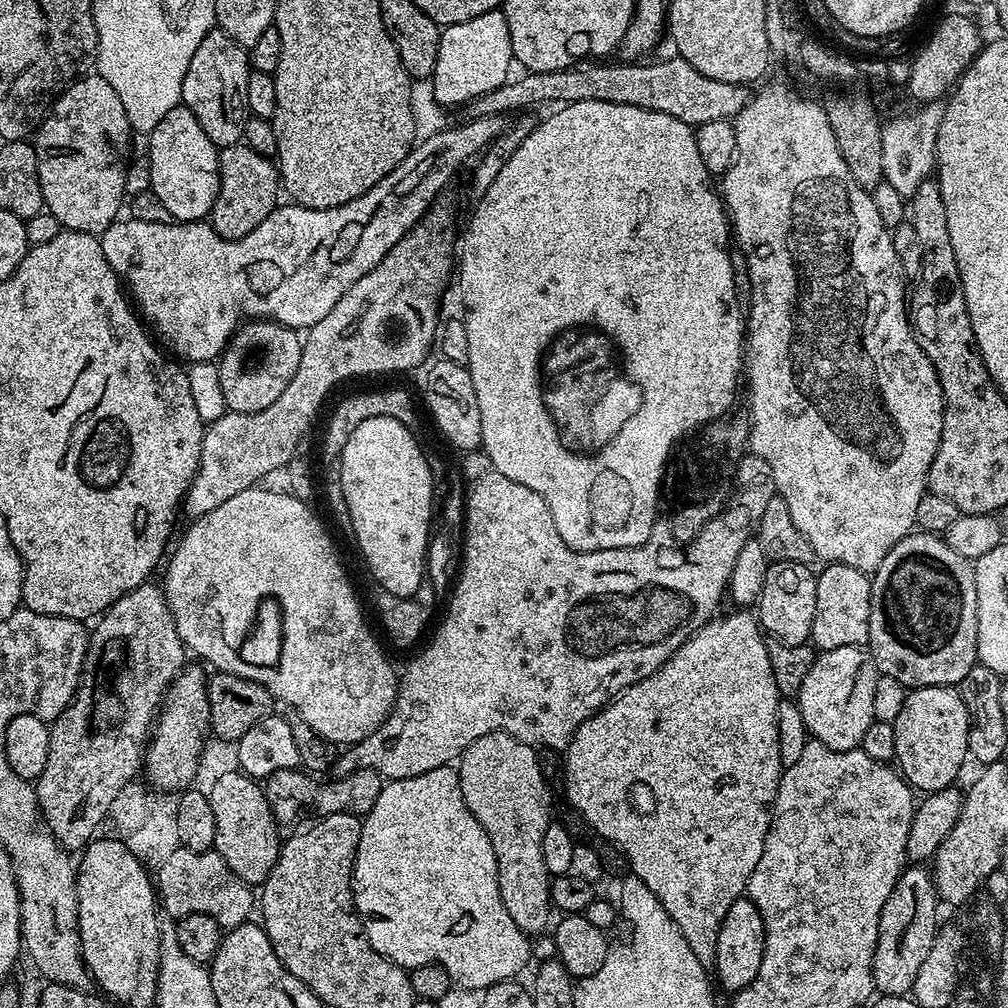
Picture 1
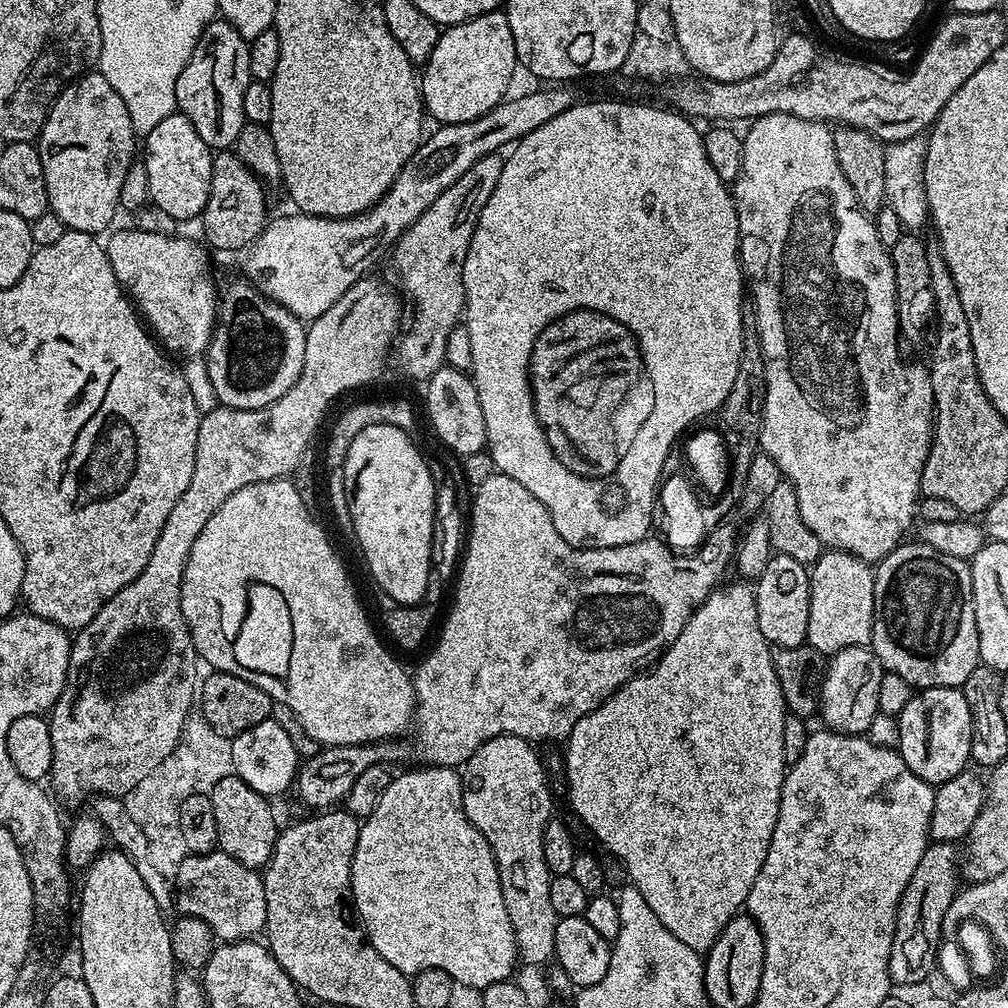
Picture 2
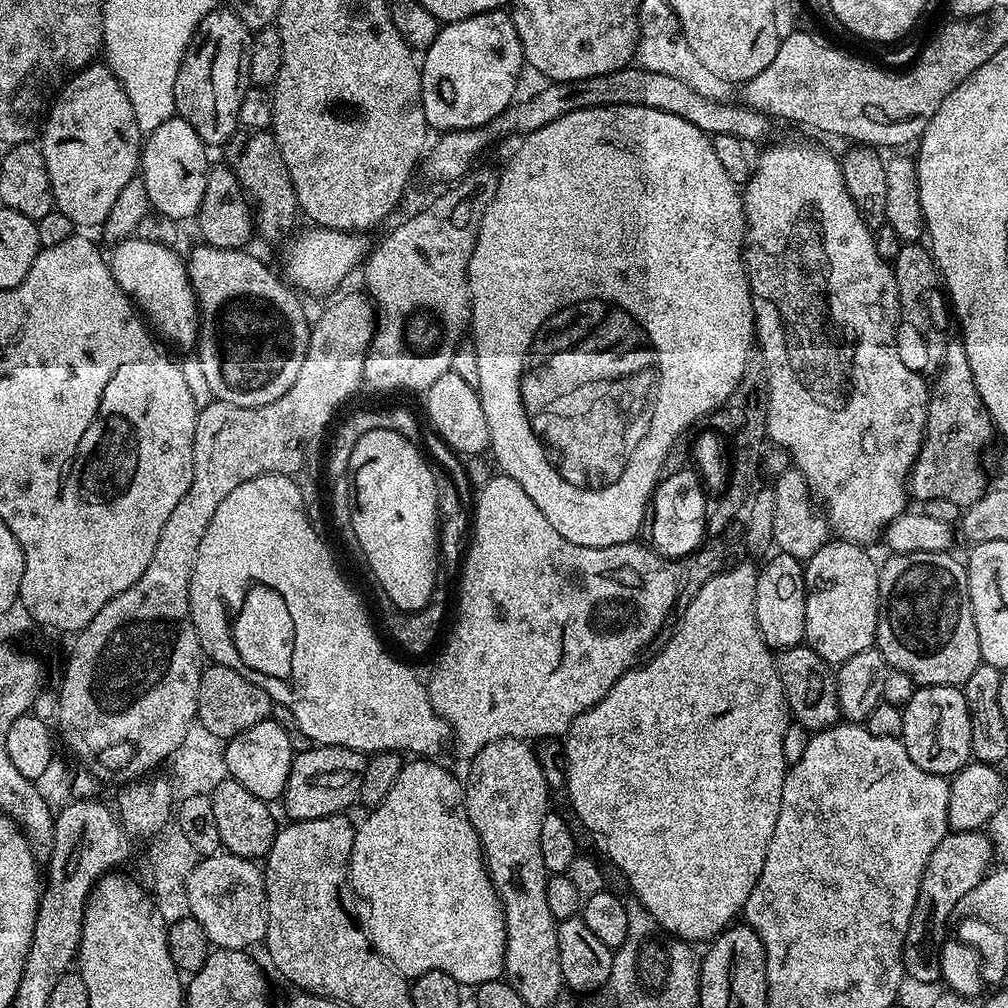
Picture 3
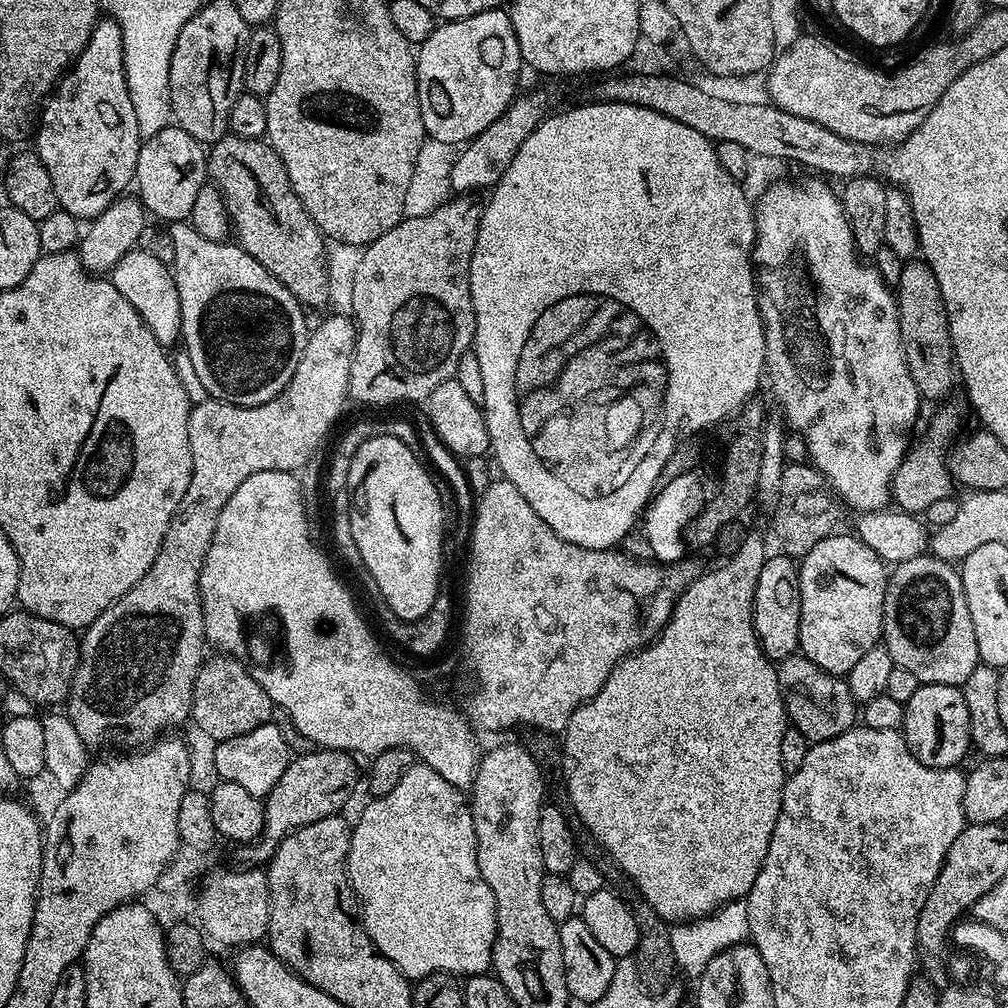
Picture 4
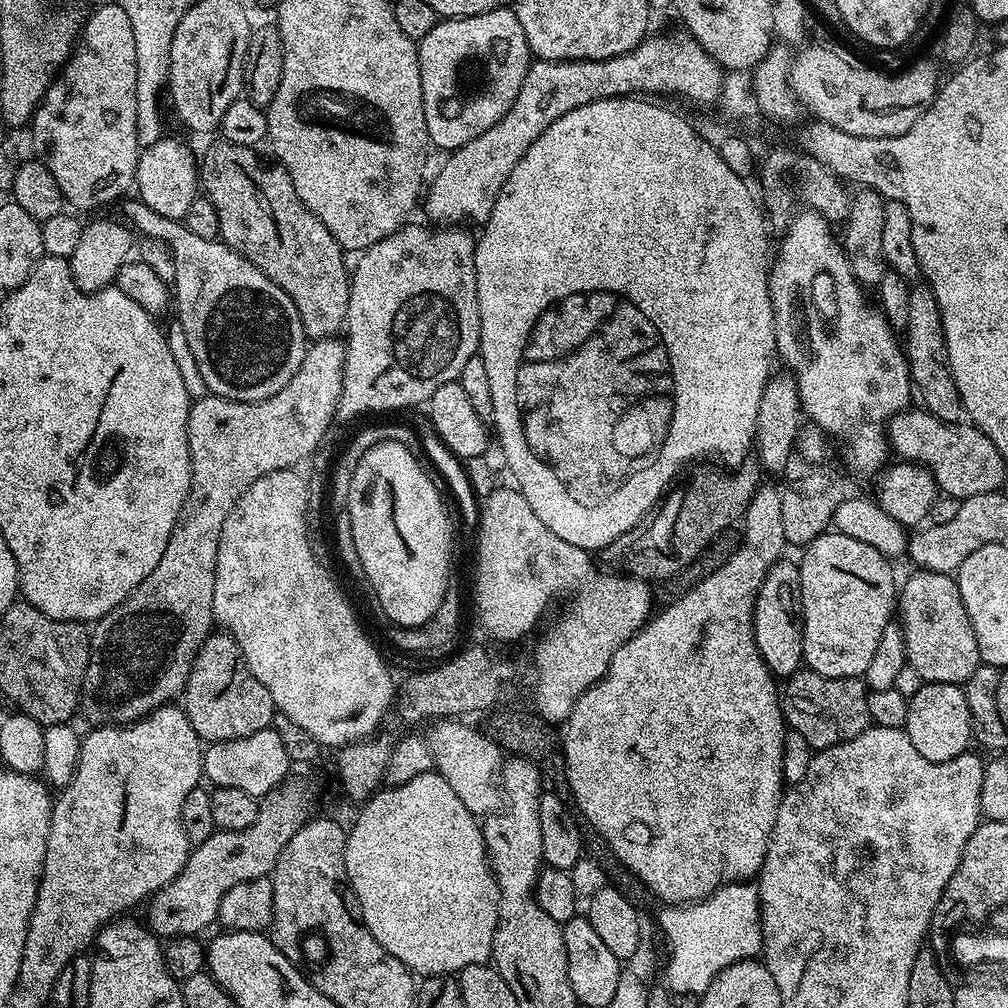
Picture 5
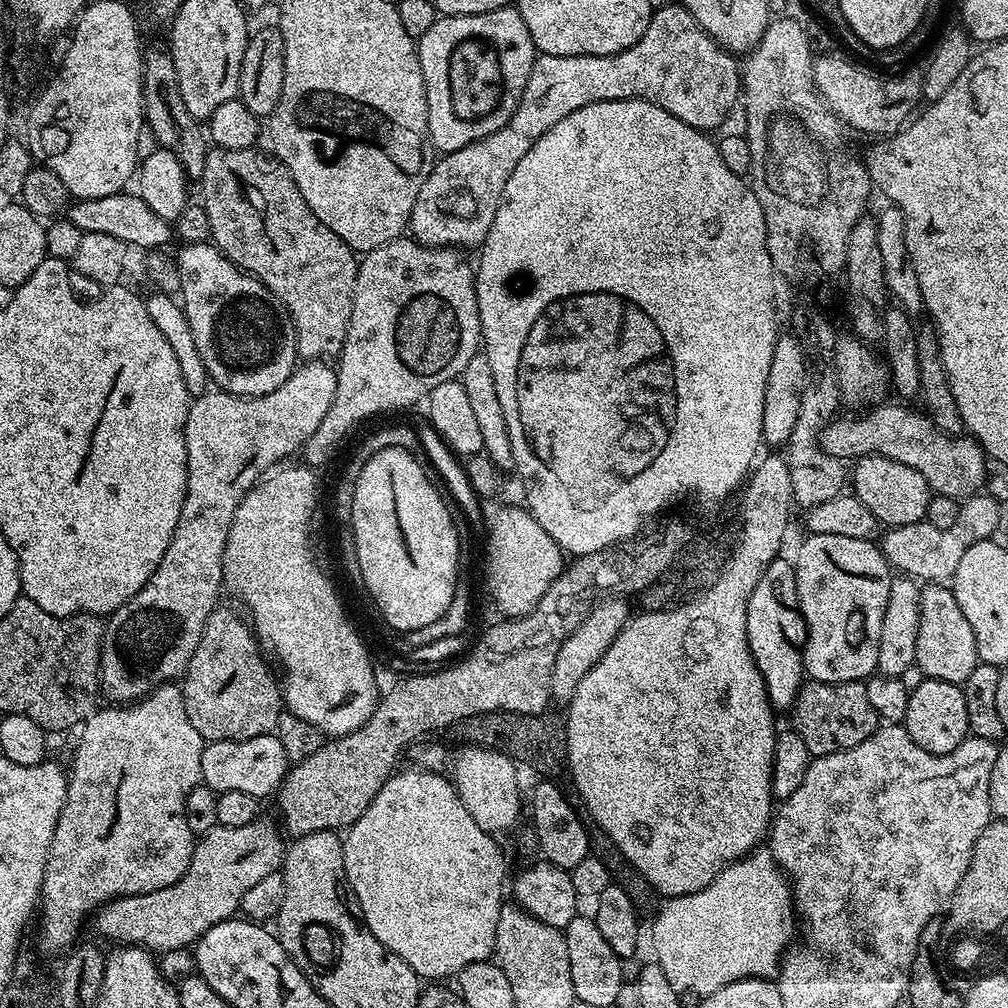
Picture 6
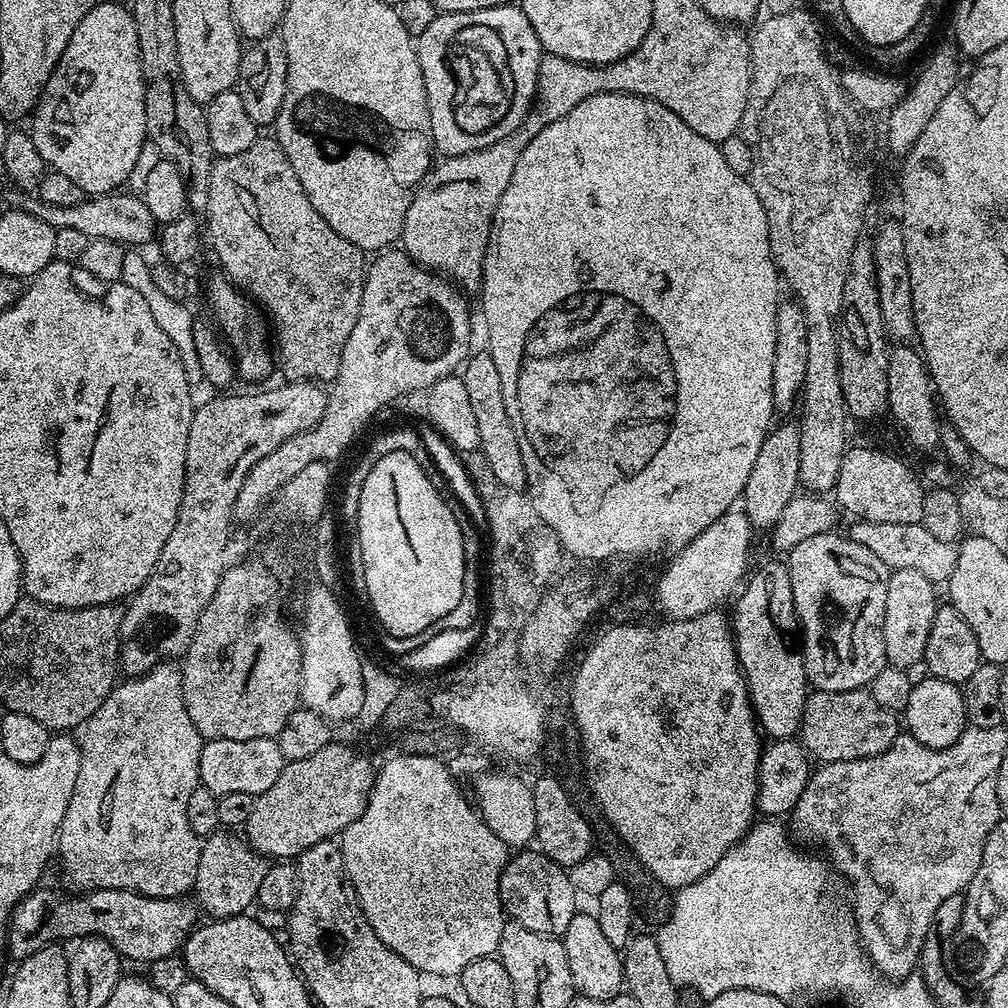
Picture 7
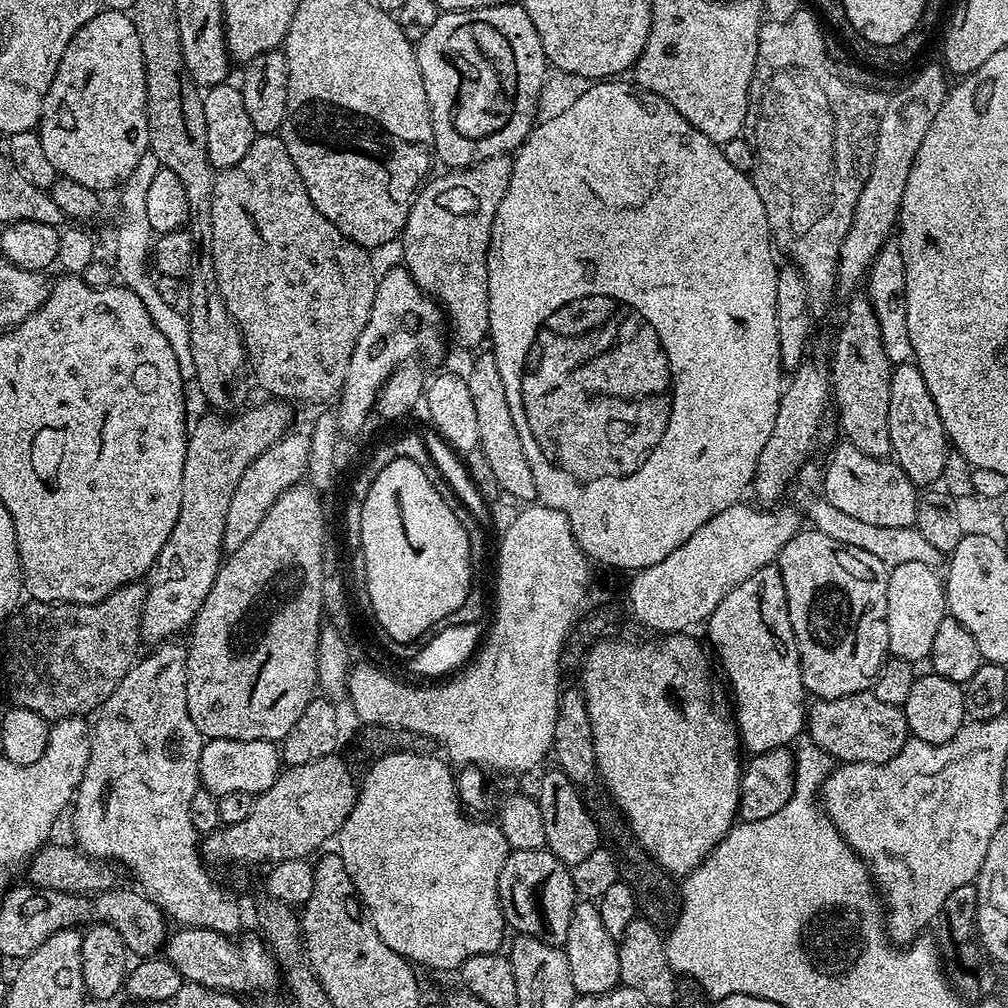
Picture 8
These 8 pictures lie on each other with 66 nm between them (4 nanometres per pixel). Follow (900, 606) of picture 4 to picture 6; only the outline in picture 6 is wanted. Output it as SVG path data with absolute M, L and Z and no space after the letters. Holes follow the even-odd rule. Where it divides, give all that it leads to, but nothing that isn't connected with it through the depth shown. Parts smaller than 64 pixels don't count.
M940 582L929 583L920 594L920 625L915 664L924 671L925 677L963 685L964 680L970 678L970 670L974 670L977 662L974 630L970 630L970 622L966 622L966 614L962 614L962 606L958 606L958 598L954 598L951 587Z

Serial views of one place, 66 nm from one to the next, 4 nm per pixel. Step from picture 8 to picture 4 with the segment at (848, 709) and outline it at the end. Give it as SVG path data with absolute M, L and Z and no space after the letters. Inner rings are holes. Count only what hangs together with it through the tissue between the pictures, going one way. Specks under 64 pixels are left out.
M793 654L779 661L776 673L787 719L791 727L798 729L810 742L838 738L838 734L857 727L858 701L850 694L845 677L814 666L814 662L802 654Z

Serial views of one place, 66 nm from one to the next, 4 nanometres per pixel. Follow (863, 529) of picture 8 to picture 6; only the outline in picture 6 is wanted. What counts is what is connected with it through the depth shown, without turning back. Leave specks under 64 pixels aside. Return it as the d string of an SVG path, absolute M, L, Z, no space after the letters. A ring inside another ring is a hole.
M987 494L969 496L960 504L960 513L954 521L954 526L939 529L927 522L898 524L885 531L888 533L878 540L878 547L888 560L888 567L897 573L917 582L948 582L958 570L962 554L966 554L970 546L983 540L991 540L1002 524L1000 512L1002 505L994 497Z

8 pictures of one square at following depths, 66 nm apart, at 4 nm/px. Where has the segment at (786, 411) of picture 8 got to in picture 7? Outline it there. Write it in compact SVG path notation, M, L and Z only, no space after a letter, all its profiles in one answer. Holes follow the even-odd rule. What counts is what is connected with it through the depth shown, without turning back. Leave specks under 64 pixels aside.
M795 423L780 424L769 431L762 442L762 450L758 450L758 459L754 462L754 470L750 470L750 478L746 478L746 486L742 497L742 511L749 522L757 529L771 529L778 522L782 510L797 495L801 487L798 458L800 457L800 430Z

